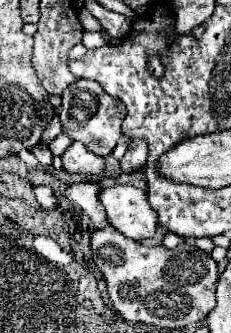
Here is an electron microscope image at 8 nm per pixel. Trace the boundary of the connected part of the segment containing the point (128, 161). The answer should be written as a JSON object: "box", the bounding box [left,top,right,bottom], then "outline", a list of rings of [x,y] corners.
{"box":[121,140,149,172],"outline":[[[131,140],[129,150],[121,158],[121,170],[123,172],[141,170],[147,162],[147,154],[149,154],[149,146],[147,146],[145,140]]]}

